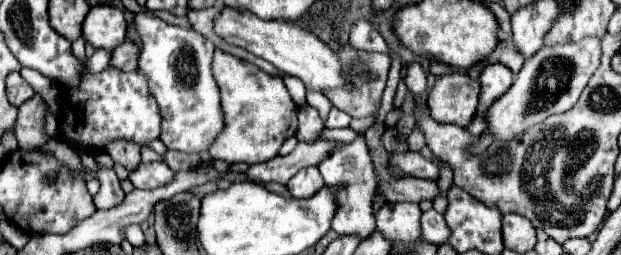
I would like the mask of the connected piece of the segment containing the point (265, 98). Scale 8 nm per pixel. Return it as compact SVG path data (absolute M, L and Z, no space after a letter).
M216 50L212 70L220 86L226 128L222 130L220 138L216 138L216 142L212 144L210 156L222 158L228 164L256 164L274 158L284 140L296 136L298 126L298 106L292 102L284 82L278 76L270 76L258 66L222 50Z

